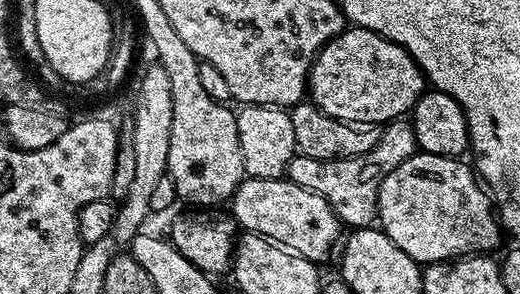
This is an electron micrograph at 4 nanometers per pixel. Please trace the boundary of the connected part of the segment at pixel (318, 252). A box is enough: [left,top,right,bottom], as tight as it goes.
[232,177,344,265]

